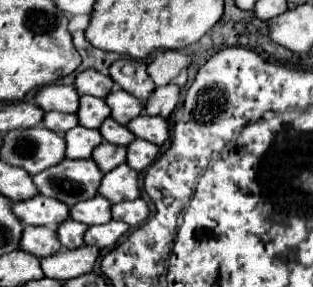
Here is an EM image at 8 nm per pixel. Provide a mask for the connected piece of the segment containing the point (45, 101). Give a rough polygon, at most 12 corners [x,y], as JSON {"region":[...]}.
{"region":[[60,84],[42,86],[36,104],[44,110],[76,112],[78,92]]}

